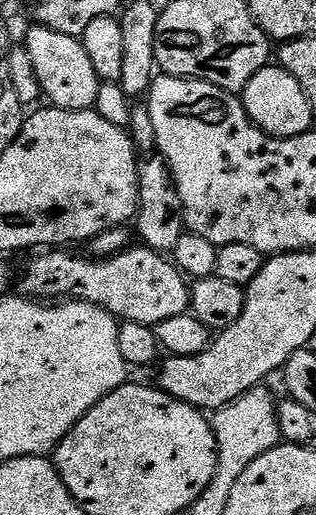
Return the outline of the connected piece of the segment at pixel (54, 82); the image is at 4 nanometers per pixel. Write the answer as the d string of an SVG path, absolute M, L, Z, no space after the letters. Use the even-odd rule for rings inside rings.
M36 25L25 35L22 45L30 55L30 63L34 63L41 94L49 97L55 108L90 109L95 106L102 82L90 64L90 55L86 55L83 40Z

